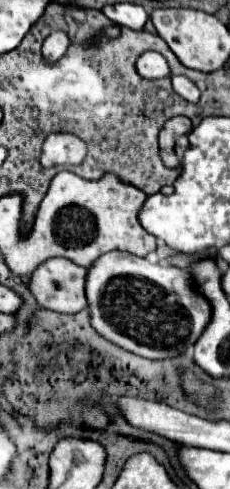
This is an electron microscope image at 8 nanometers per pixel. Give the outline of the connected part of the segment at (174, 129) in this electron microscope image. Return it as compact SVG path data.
M173 117L163 125L163 129L159 133L159 149L161 149L161 159L163 159L165 167L175 169L181 165L181 159L175 153L175 143L181 135L187 135L191 129L193 129L193 125L187 117Z

